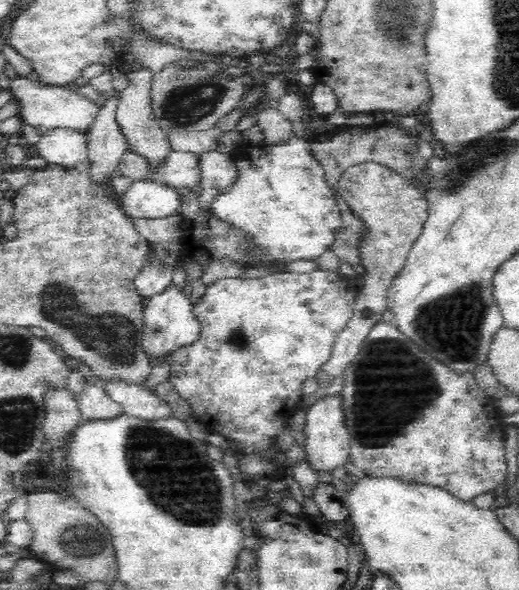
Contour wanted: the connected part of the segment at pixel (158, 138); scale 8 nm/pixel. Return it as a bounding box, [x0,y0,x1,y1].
[115,69,175,188]

